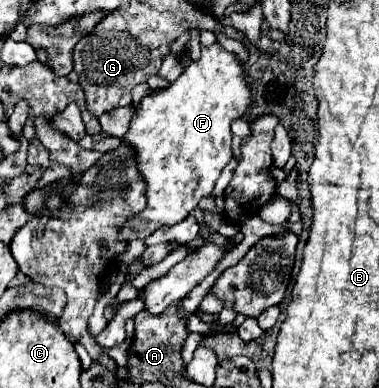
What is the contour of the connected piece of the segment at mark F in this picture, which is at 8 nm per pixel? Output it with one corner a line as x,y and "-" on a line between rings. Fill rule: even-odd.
215,41
209,47
201,47
201,57
191,59
189,51
181,53
183,73
165,89
153,89
149,95
141,99
137,115
131,121
125,143
135,147
137,151
137,167
141,167
141,175
147,181
147,207
141,215
129,219
125,229
121,231
121,239
145,239
161,225
181,223
203,197
211,195
217,177
223,167
233,159
231,151
231,123
241,119
251,105
251,89
247,83
247,69
243,67
237,53
231,53

